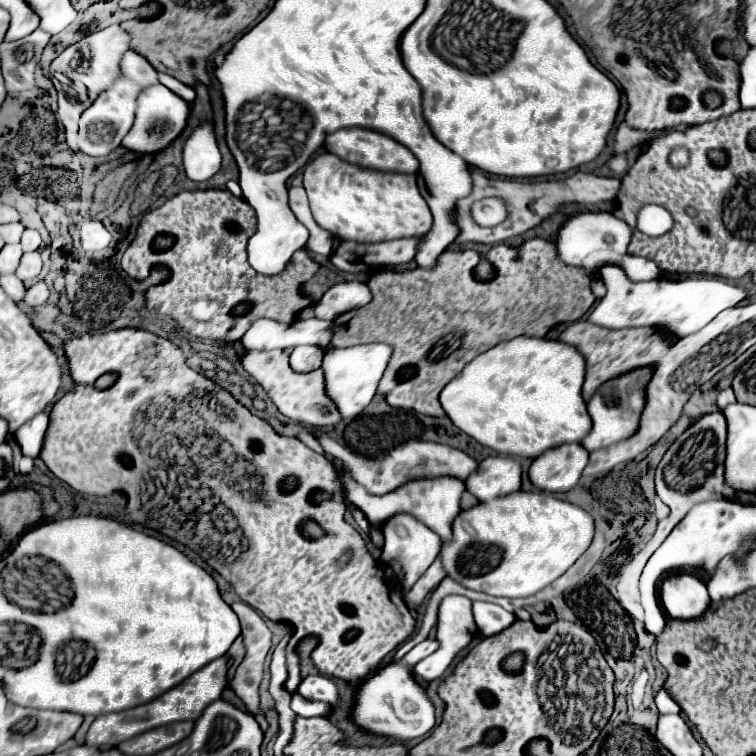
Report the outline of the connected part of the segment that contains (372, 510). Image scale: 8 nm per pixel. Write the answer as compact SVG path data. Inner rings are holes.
M345 469L341 471L343 475L343 483L345 483L345 489L347 489L347 497L353 505L357 505L371 523L385 523L385 519L389 519L393 513L397 511L407 511L411 513L413 517L417 517L421 523L425 523L429 529L433 529L441 541L451 541L453 539L453 519L461 513L461 495L465 491L465 485L461 481L453 481L453 479L447 479L447 477L441 477L441 481L411 481L409 485L397 489L397 493L387 493L383 497L377 497L377 495L369 495L365 493L363 485L355 479L351 479Z

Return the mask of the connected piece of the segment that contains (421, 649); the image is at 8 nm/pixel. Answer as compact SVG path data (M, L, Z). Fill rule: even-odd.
M425 639L415 645L403 659L391 661L375 669L367 679L363 679L353 693L353 703L349 707L349 721L363 733L373 737L385 737L395 741L407 741L427 735L435 725L435 707L429 701L425 689L415 679L415 665L437 649L435 639Z

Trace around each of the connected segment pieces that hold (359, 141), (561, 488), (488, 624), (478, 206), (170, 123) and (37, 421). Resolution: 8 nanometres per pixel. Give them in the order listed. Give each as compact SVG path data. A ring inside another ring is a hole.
M343 129L337 133L331 133L325 141L325 149L337 157L341 157L347 163L357 163L363 169L373 169L373 171L385 171L385 173L403 173L403 175L415 175L419 171L419 161L417 157L399 141L371 129Z
M565 443L537 457L529 467L529 477L537 489L565 493L571 491L583 469L589 465L589 451L581 443Z
M473 601L473 615L477 621L479 633L483 633L485 637L497 635L499 631L507 629L515 621L513 613L505 611L495 603L485 603L485 601Z
M483 199L471 207L471 217L481 227L499 225L505 219L505 203L501 199Z
M147 87L137 97L135 125L127 133L123 145L137 153L157 153L157 151L165 149L183 131L187 113L189 113L187 103L183 103L183 99L179 99L173 91L159 91L159 87ZM161 125L163 125L163 129L161 129Z
M41 411L37 413L33 419L29 419L25 425L21 425L21 429L17 429L17 443L21 445L23 453L29 457L37 457L41 447L43 447L43 439L49 427L49 413Z

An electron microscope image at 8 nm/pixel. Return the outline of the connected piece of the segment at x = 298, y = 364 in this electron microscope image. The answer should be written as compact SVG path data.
M303 345L303 347L295 347L291 353L291 367L297 373L309 373L321 367L323 361L323 349L321 347L311 347L311 345Z

